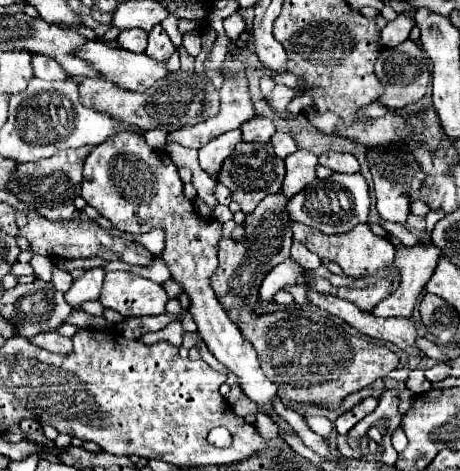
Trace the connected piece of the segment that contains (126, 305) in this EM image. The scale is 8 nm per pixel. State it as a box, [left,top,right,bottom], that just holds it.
[100,272,166,316]

